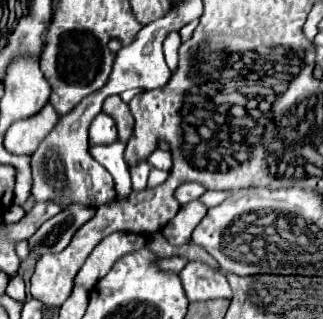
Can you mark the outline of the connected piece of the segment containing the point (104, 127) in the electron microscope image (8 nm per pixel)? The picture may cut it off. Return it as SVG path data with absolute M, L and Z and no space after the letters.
M100 112L90 126L90 148L98 146L98 144L112 144L116 140L118 140L118 134L116 134L116 126L114 126L112 118L108 118L108 114Z

